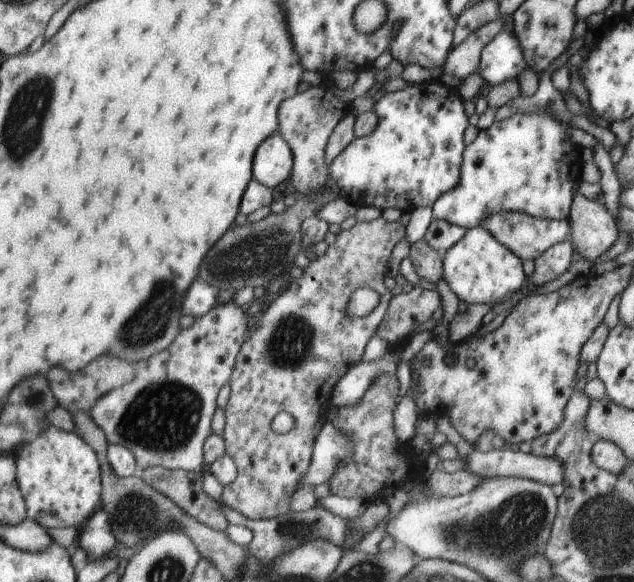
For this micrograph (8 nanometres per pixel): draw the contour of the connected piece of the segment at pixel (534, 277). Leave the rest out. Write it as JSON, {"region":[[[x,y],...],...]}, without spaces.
{"region":[[[569,240],[554,244],[534,260],[534,272],[528,277],[528,280],[535,286],[551,282],[567,272],[572,258],[573,247]]]}

